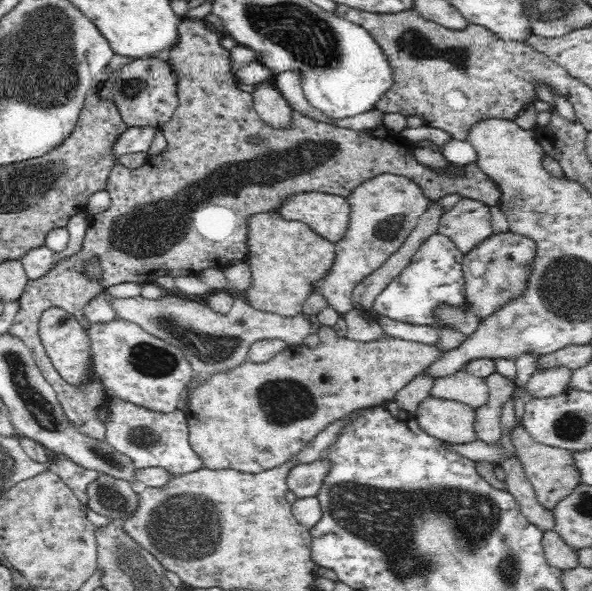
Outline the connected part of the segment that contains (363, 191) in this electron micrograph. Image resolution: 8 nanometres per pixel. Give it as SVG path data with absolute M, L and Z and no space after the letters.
M383 173L383 175L362 183L354 189L354 192L346 198L346 201L350 204L351 209L348 229L346 229L341 240L333 242L336 252L333 266L322 279L319 279L318 283L314 283L313 289L314 294L320 294L329 303L329 307L332 307L340 314L353 309L351 301L353 300L352 293L354 289L363 281L364 277L368 277L370 273L374 273L378 267L384 265L386 259L406 241L410 232L418 225L418 219L430 209L429 207L433 203L424 196L424 190L420 186L392 173Z

